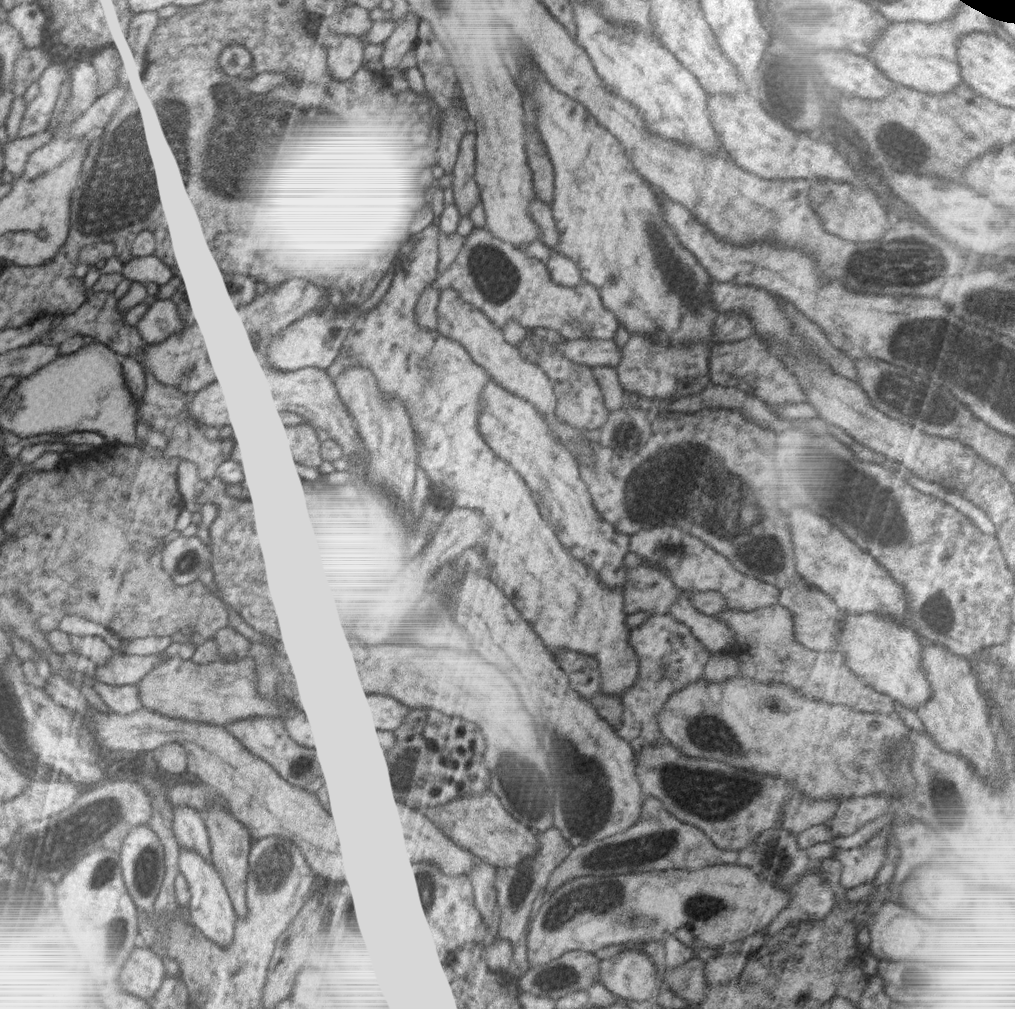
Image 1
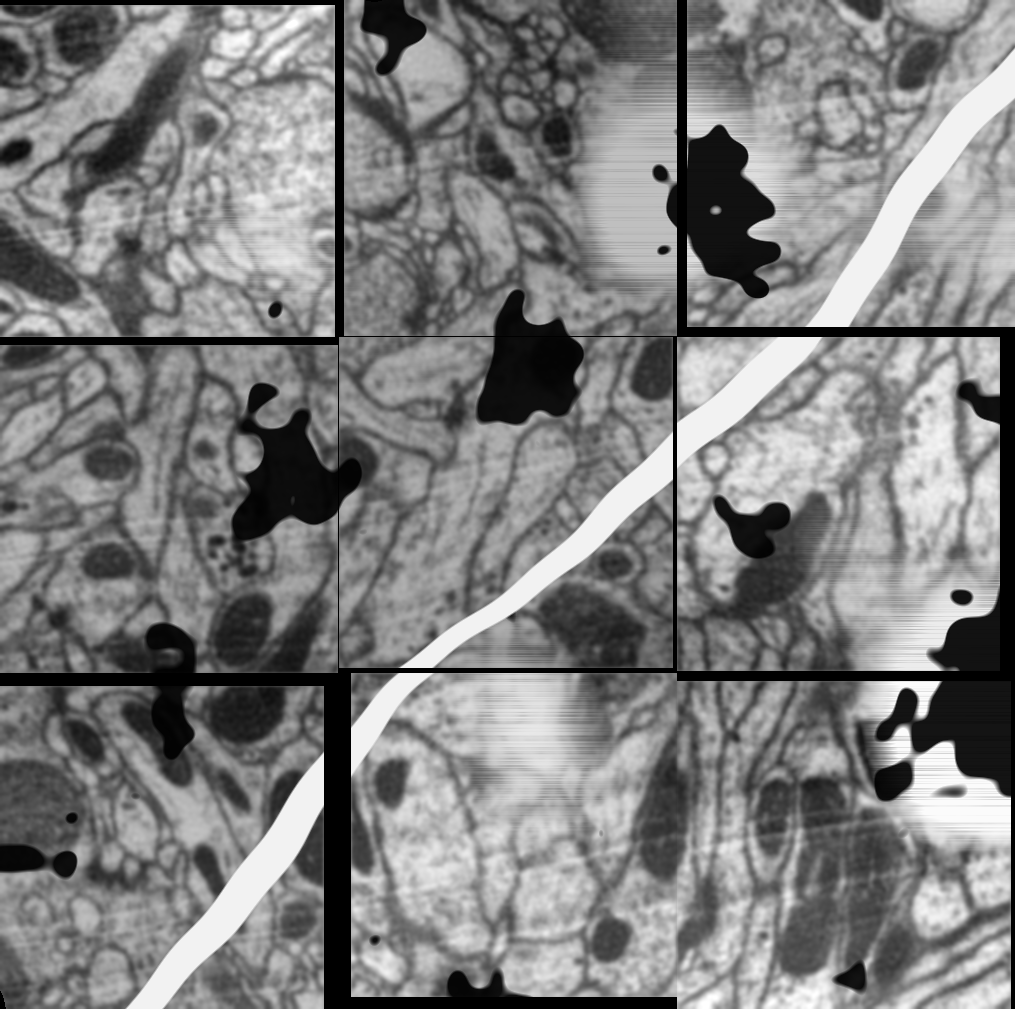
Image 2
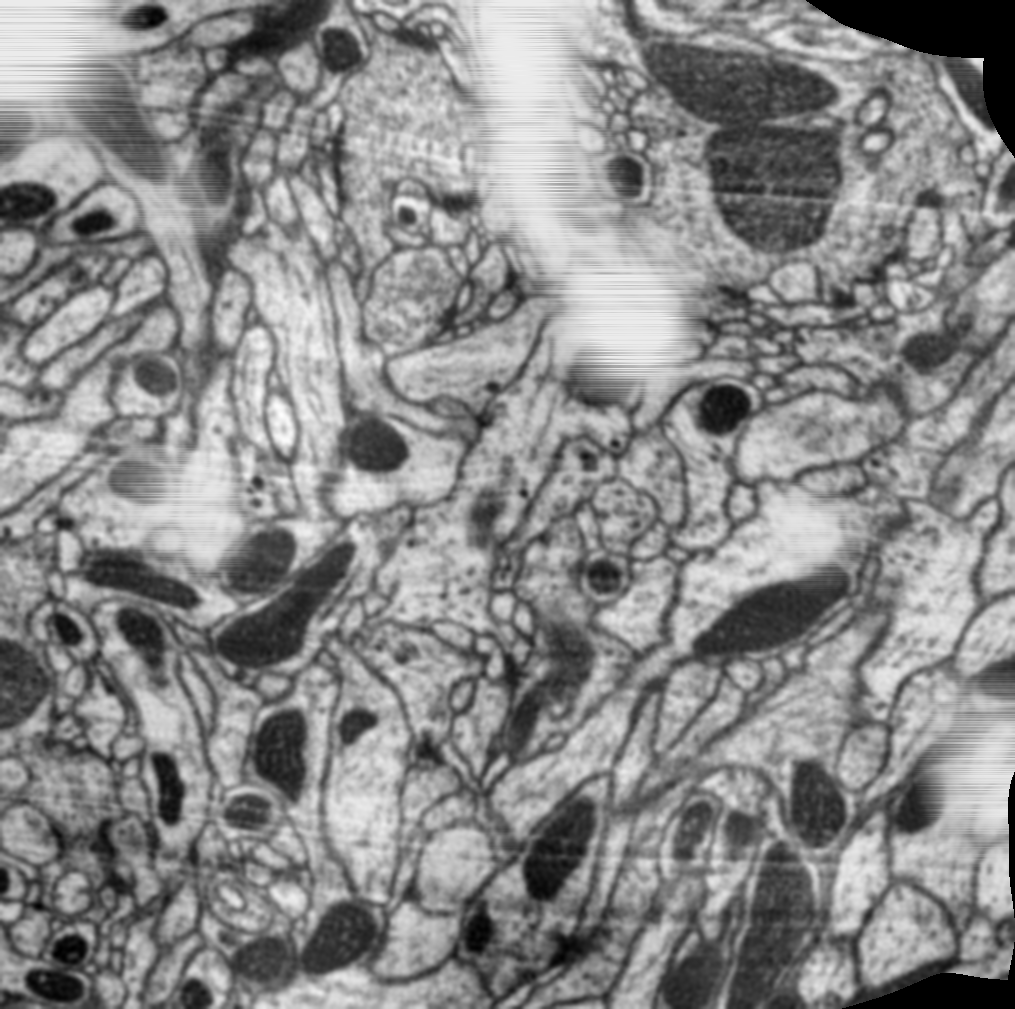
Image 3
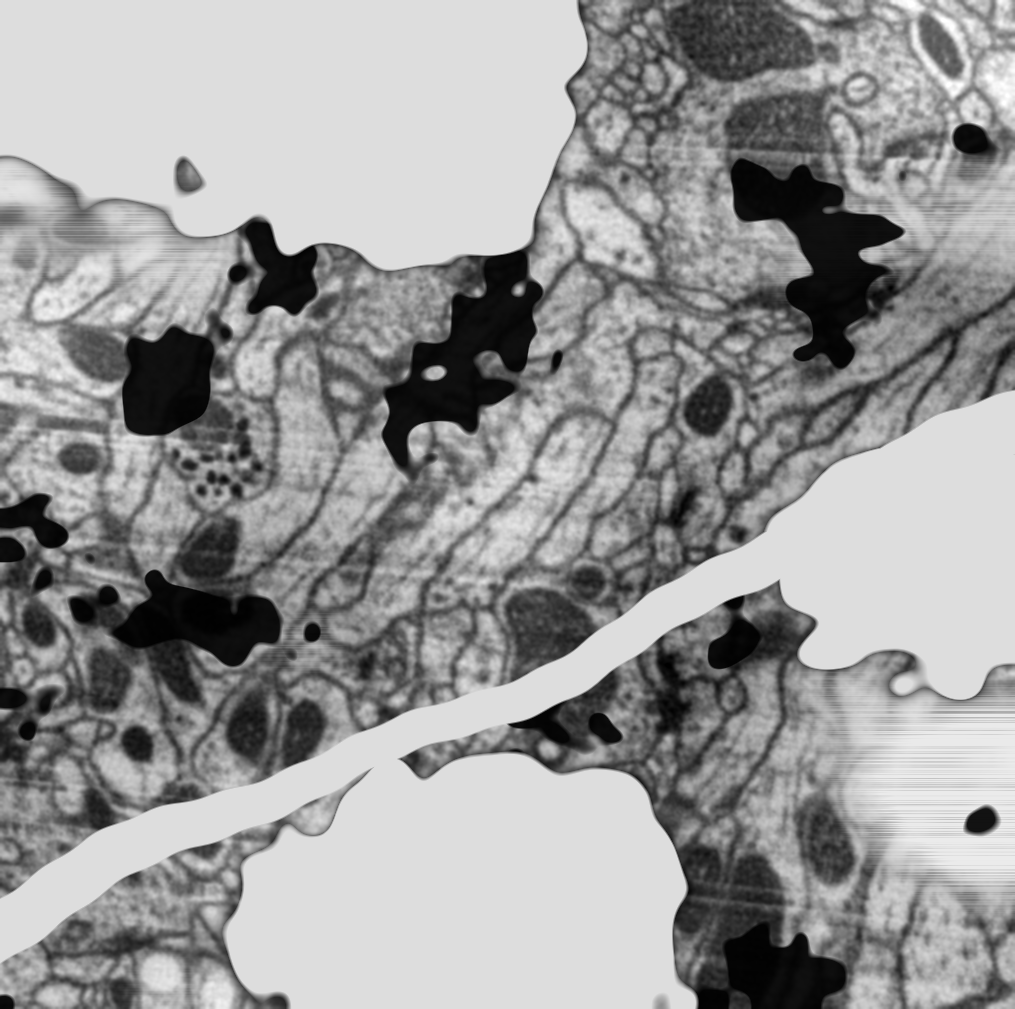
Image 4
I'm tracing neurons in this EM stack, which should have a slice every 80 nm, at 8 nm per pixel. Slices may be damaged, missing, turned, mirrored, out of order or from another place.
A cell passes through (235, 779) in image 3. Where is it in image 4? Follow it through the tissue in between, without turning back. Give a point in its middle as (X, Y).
(191, 698)

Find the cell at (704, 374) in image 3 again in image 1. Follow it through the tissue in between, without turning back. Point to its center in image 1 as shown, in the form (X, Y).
(486, 343)

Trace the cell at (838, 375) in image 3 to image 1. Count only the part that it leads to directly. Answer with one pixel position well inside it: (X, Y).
(465, 187)

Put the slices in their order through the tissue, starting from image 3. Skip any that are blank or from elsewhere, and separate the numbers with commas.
3, 2, 1, 4

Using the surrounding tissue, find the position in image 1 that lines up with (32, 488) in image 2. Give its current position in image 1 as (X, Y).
(267, 940)

